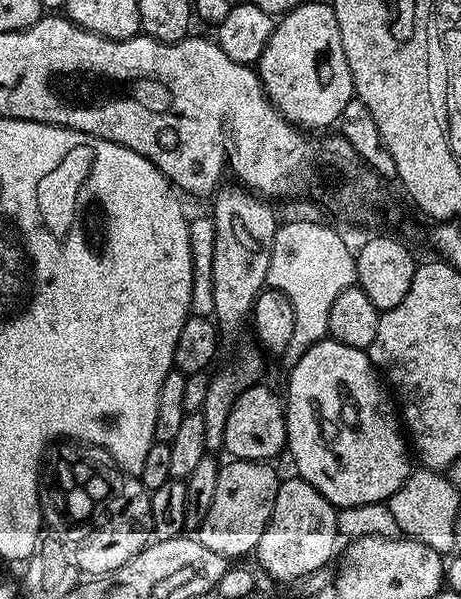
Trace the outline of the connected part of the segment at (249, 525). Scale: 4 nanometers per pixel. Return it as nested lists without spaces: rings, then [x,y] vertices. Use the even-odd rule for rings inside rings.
[[[232,458],[227,462],[231,463],[226,464],[224,462],[219,468],[217,489],[213,489],[213,505],[209,505],[209,509],[203,514],[203,522],[197,528],[197,538],[206,548],[226,557],[247,554],[250,556],[256,550],[258,541],[261,540],[261,535],[265,533],[267,522],[273,513],[281,475],[278,475],[271,468],[272,464],[267,461]]]

